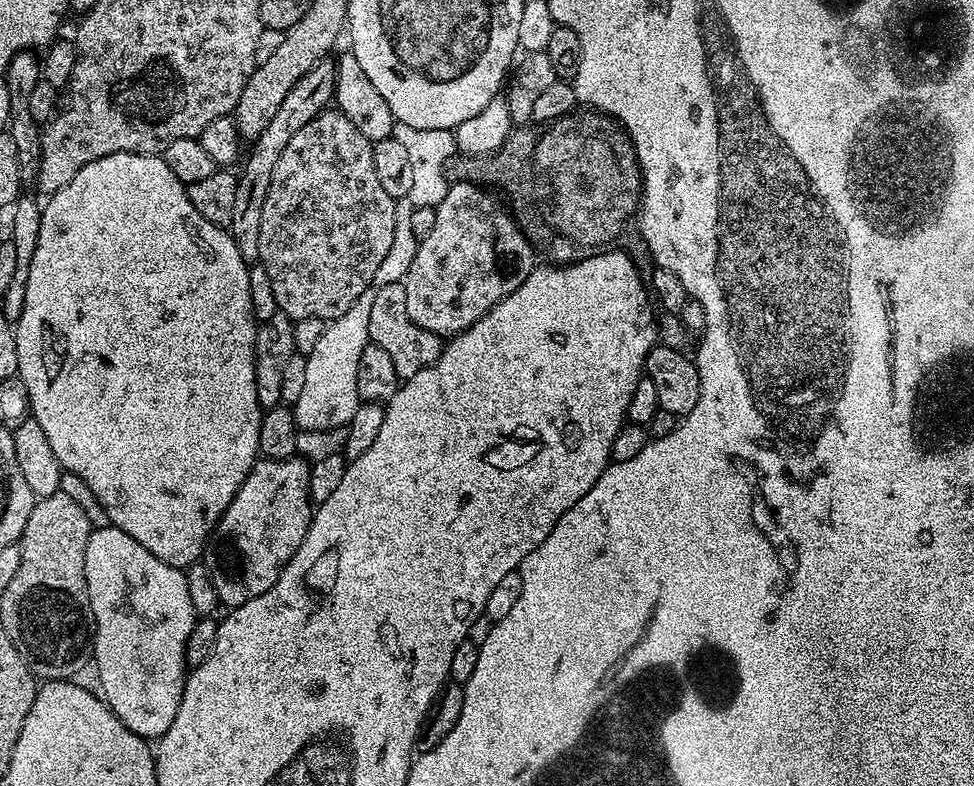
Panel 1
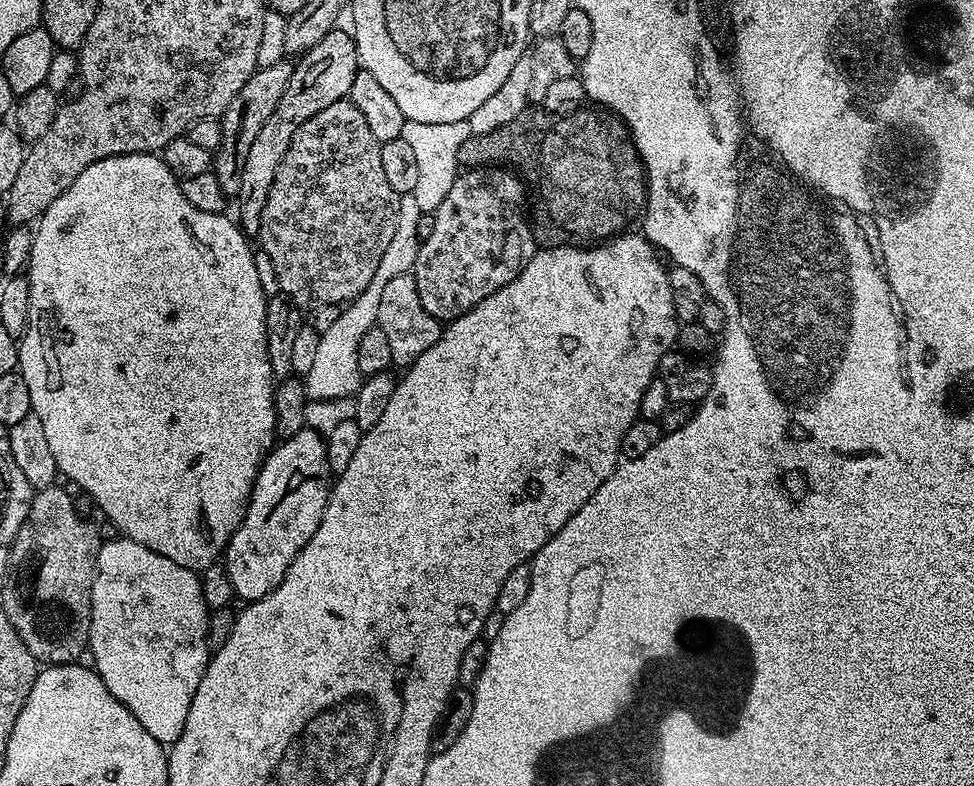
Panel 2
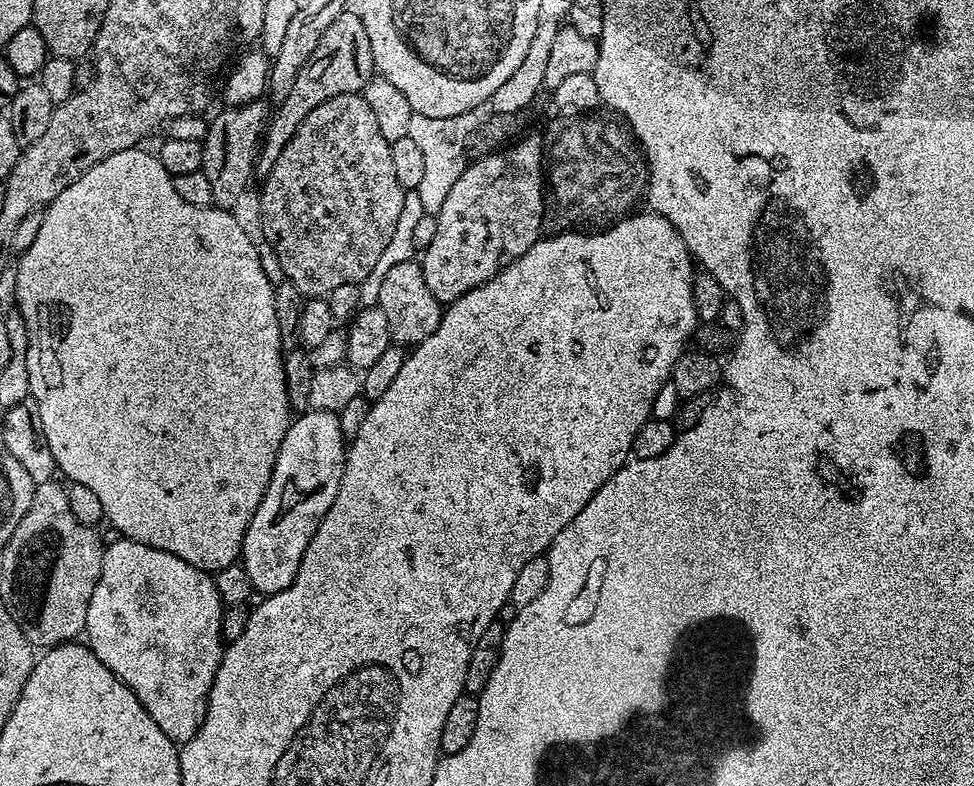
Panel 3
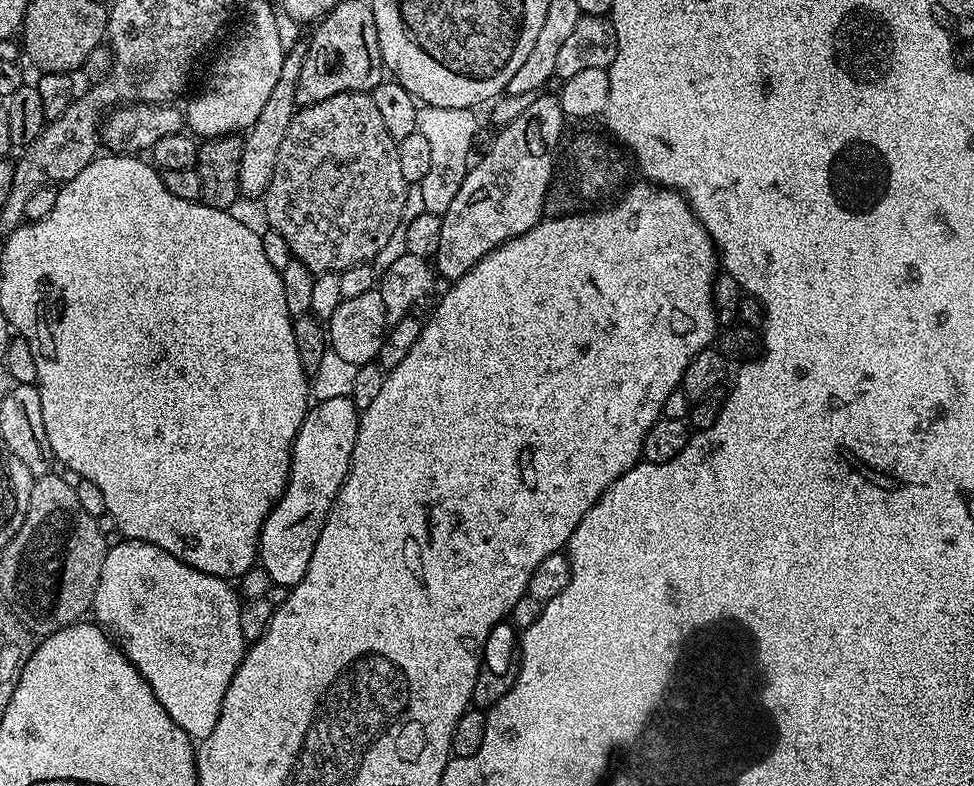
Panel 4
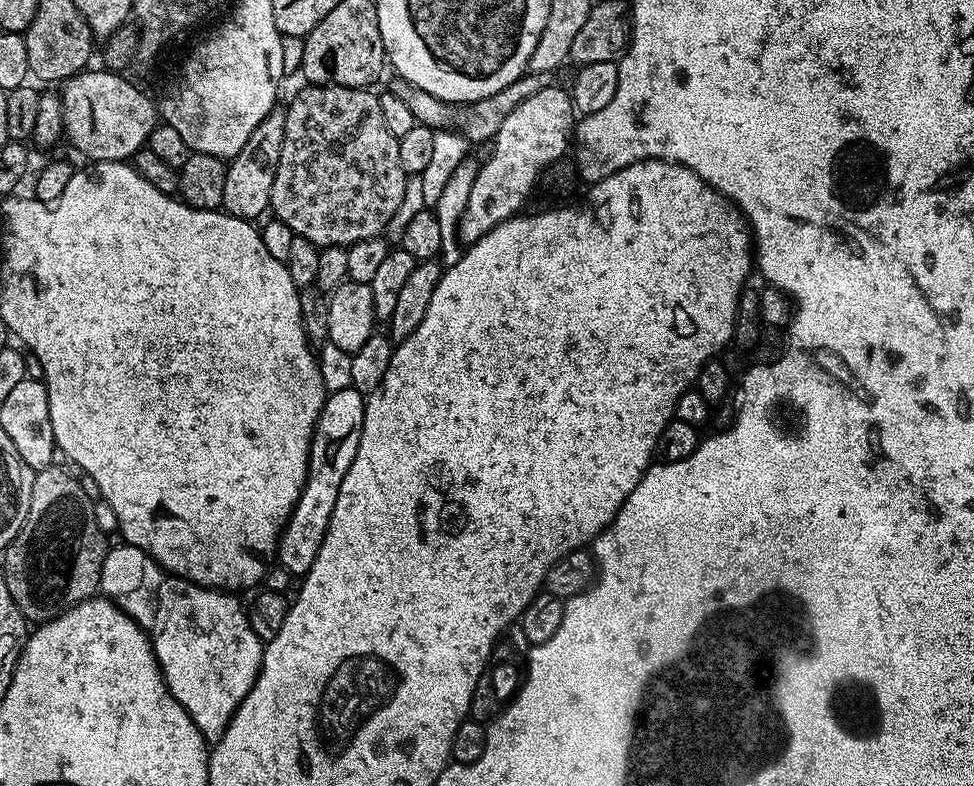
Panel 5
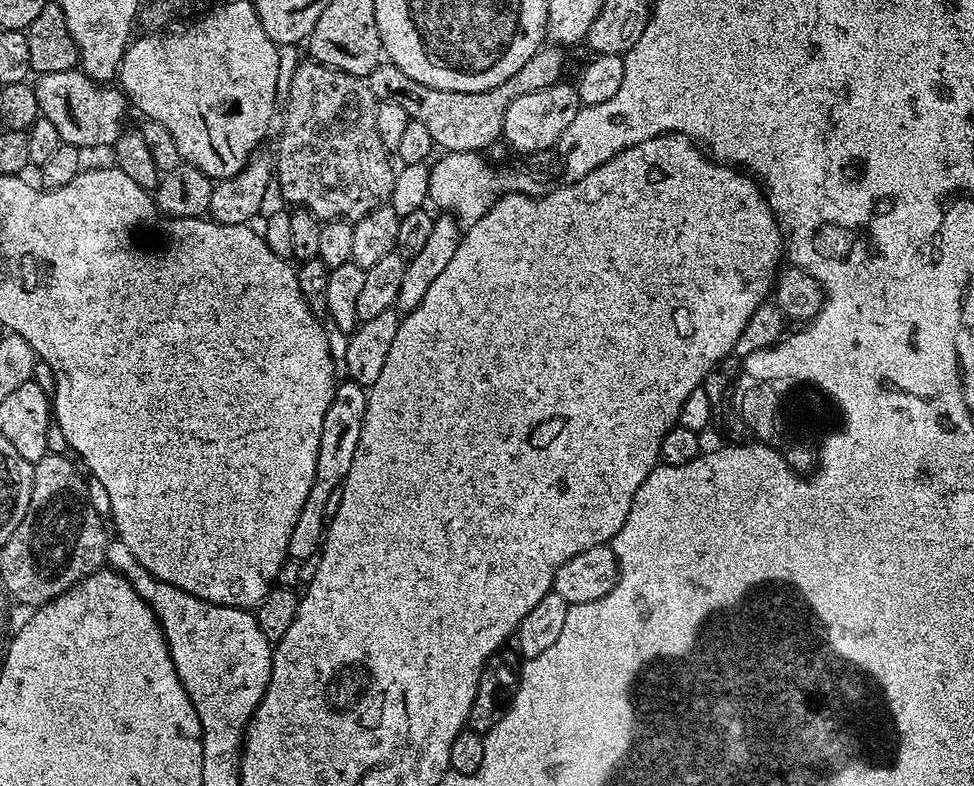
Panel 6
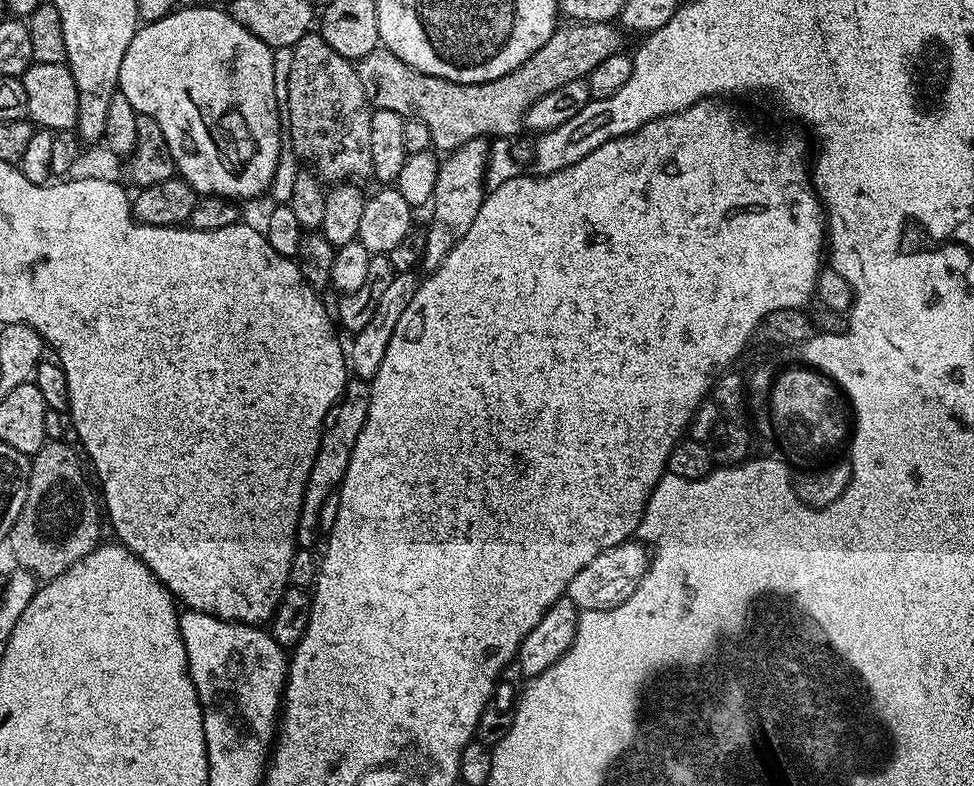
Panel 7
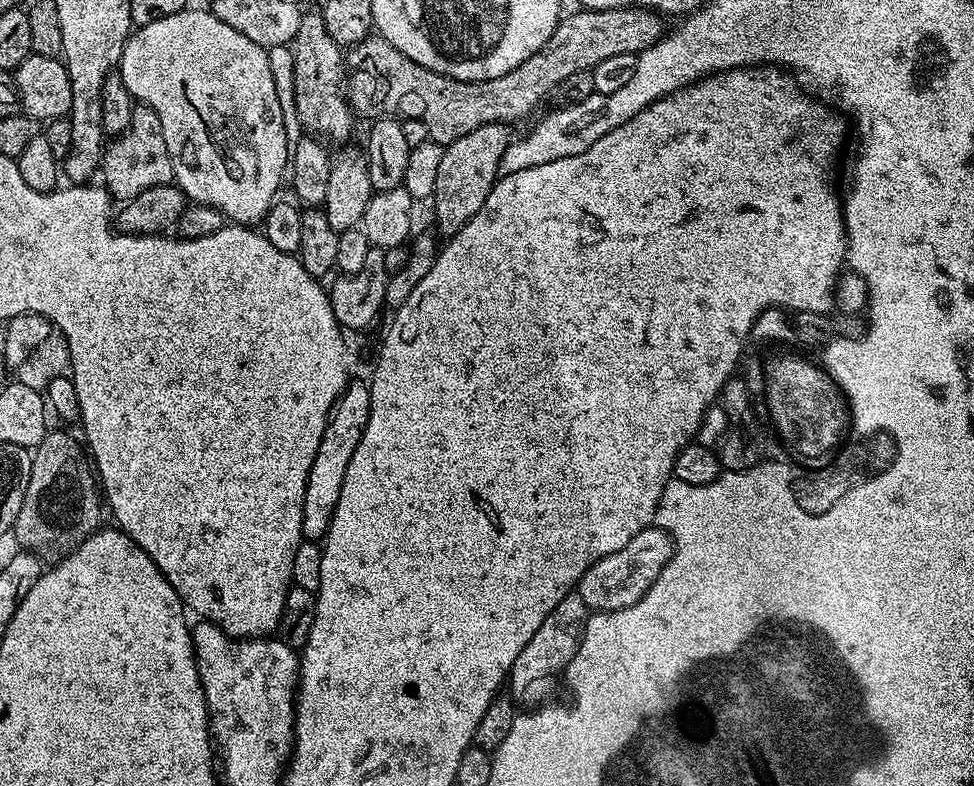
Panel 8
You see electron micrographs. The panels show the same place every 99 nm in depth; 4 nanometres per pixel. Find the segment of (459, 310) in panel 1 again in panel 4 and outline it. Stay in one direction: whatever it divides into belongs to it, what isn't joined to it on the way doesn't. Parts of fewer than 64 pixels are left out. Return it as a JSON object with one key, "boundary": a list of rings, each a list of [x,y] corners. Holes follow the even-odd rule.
{"boundary":[[[537,95],[536,100],[530,102],[530,107],[518,114],[518,118],[514,118],[514,122],[503,125],[497,131],[500,133],[485,150],[484,157],[480,161],[477,159],[469,167],[462,186],[458,186],[458,194],[454,194],[454,202],[450,202],[450,210],[446,210],[446,214],[440,217],[442,234],[438,238],[434,268],[439,275],[441,272],[445,276],[445,281],[462,278],[462,274],[479,264],[482,258],[486,258],[486,254],[490,254],[508,240],[526,234],[526,230],[541,223],[544,199],[550,195],[550,188],[544,184],[544,180],[548,179],[549,161],[558,156],[556,147],[560,144],[560,135],[563,134],[566,123],[559,99],[555,95],[544,95]]]}

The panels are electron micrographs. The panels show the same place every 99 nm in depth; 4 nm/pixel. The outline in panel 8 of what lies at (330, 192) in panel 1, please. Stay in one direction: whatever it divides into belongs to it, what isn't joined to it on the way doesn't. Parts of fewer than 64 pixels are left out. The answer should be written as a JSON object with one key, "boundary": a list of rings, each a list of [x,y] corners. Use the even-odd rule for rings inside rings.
{"boundary":[[[305,11],[300,17],[298,34],[290,45],[292,51],[292,104],[296,107],[296,112],[300,115],[300,120],[308,128],[314,128],[315,133],[329,132],[332,136],[344,136],[352,128],[354,113],[348,107],[348,101],[342,95],[342,79],[345,77],[346,68],[342,63],[342,48],[330,38],[326,30],[323,11]]]}

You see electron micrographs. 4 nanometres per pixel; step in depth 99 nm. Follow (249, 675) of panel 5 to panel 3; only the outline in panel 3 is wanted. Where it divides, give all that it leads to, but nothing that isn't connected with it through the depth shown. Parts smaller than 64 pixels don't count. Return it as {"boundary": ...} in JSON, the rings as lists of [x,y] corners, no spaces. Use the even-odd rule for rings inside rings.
{"boundary":[[[116,538],[113,544],[109,543],[105,547],[104,557],[102,558],[102,574],[98,578],[98,586],[94,586],[94,598],[90,598],[90,606],[86,610],[86,626],[83,635],[86,637],[88,647],[92,649],[92,653],[99,660],[104,661],[104,665],[134,693],[138,702],[142,702],[142,706],[150,714],[150,718],[154,718],[154,722],[158,722],[162,734],[166,734],[172,740],[175,740],[177,745],[183,746],[186,741],[193,740],[204,721],[204,715],[208,709],[208,695],[212,690],[212,683],[218,674],[218,666],[224,656],[226,647],[224,631],[222,630],[225,607],[226,605],[218,594],[215,579],[209,573],[203,572],[202,569],[190,566],[190,562],[178,558],[172,552],[158,550],[146,546],[142,542],[134,542],[123,538]]]}

